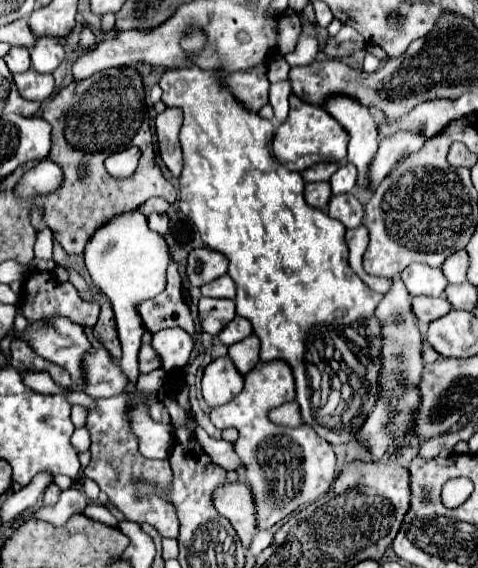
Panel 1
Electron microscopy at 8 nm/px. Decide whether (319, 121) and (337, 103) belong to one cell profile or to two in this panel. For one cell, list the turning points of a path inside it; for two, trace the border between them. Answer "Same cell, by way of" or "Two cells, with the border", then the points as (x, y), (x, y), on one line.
Two cells, with the border (321, 105), (351, 136), (347, 145), (347, 163)

